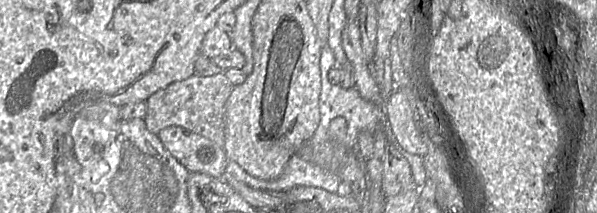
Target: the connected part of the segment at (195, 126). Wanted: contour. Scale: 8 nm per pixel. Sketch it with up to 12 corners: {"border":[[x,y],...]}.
{"border":[[224,72],[192,75],[146,100],[146,127],[182,127],[223,148]]}

